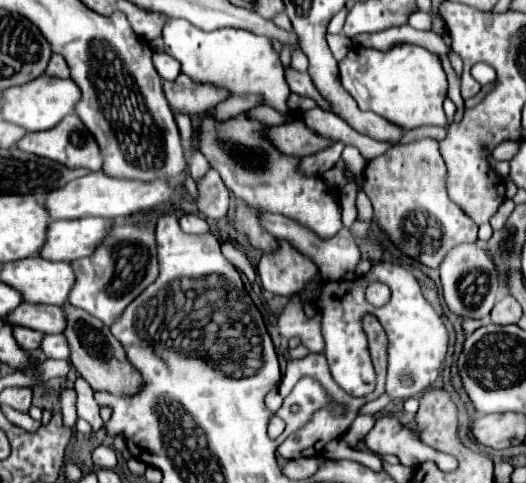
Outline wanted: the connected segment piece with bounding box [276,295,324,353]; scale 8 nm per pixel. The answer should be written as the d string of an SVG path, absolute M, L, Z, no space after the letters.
M294 295L288 305L278 315L278 333L284 339L300 339L300 345L304 345L310 353L322 353L324 339L320 333L320 315L316 313L312 319L308 319L302 311L302 299L300 295Z

